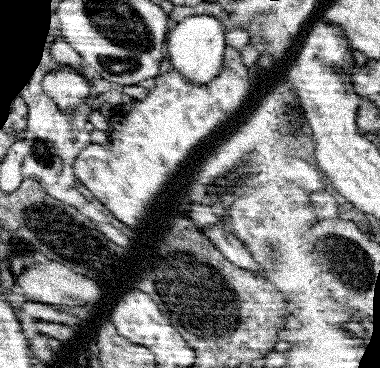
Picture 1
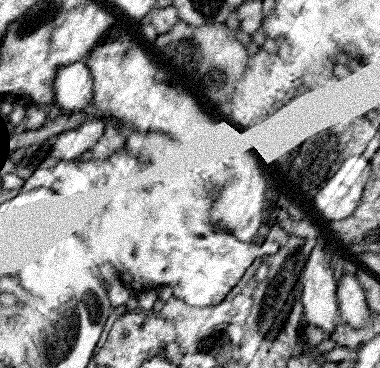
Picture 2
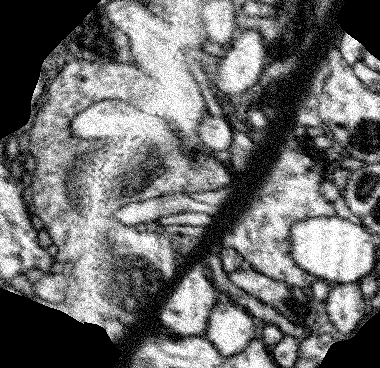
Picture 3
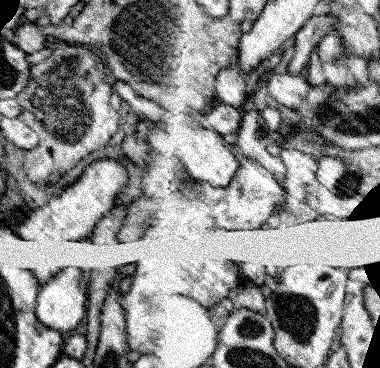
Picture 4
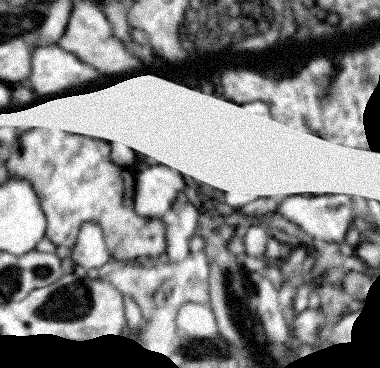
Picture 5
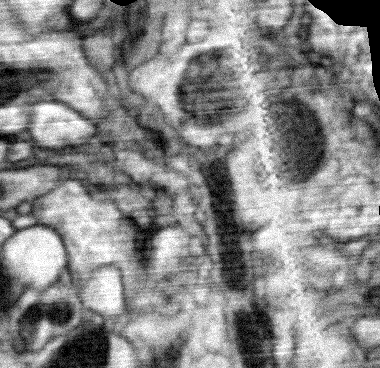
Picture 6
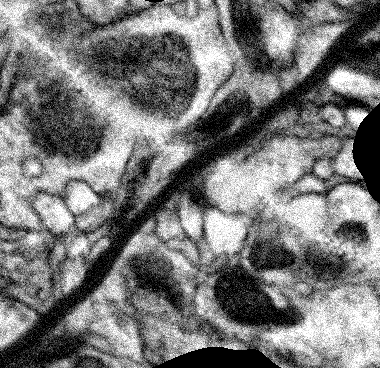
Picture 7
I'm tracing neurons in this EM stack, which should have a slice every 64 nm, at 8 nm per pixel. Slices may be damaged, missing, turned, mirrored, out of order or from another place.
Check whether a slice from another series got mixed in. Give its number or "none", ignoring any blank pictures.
none

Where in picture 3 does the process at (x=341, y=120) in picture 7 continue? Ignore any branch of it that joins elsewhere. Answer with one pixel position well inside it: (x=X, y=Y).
(x=271, y=334)

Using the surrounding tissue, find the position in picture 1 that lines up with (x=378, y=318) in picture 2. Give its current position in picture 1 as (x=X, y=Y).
(x=37, y=339)

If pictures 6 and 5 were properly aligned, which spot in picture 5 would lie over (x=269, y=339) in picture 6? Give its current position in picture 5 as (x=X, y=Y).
(x=252, y=290)

